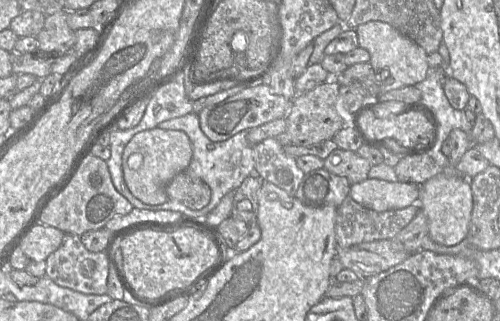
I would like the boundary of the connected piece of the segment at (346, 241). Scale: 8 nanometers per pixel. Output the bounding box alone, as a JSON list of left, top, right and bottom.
[335,194,419,247]

